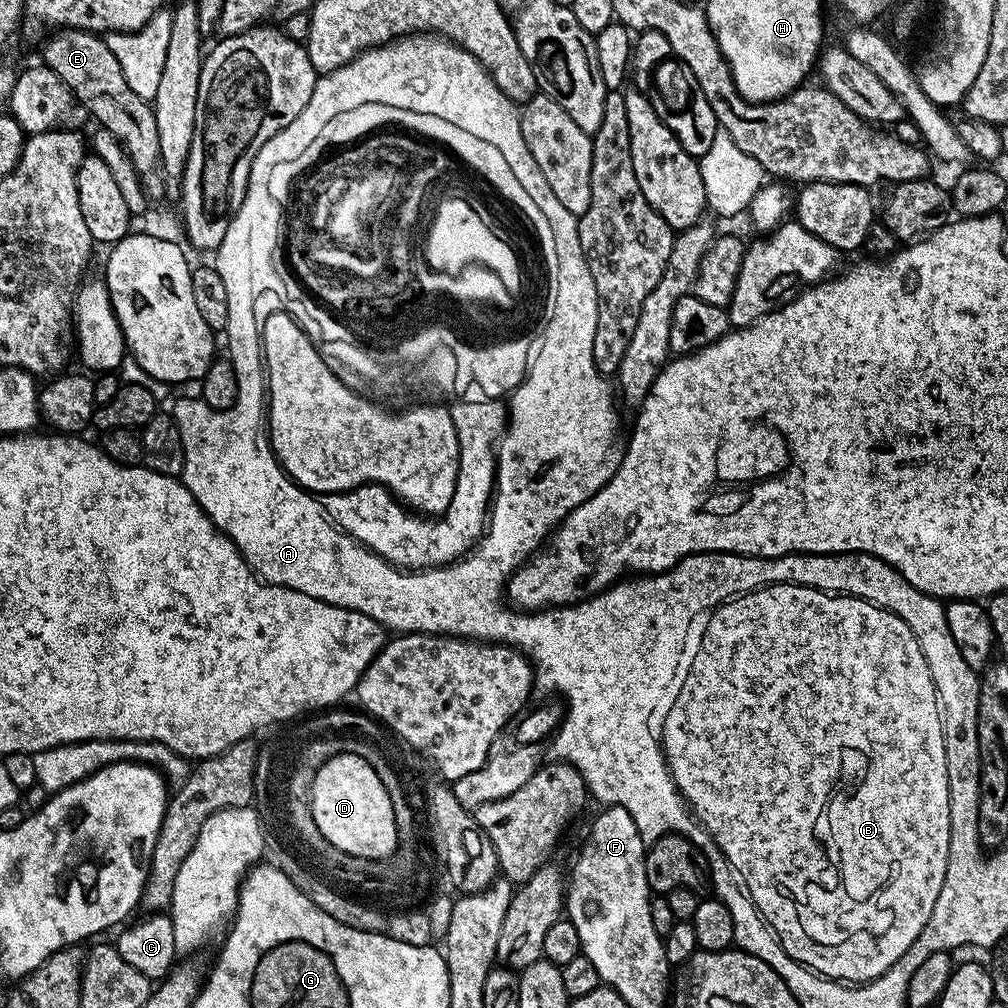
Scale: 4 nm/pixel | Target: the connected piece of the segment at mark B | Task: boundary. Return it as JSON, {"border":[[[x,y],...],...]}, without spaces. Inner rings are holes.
{"border":[[[770,584],[712,609],[707,617],[708,632],[712,637],[695,645],[690,665],[683,675],[682,690],[674,706],[663,713],[662,747],[668,769],[672,771],[672,781],[679,788],[684,803],[732,863],[736,875],[756,903],[760,915],[776,933],[786,954],[829,980],[859,986],[886,974],[886,970],[910,950],[914,938],[922,934],[922,926],[926,926],[926,918],[930,918],[930,910],[934,910],[934,902],[938,902],[938,893],[946,878],[950,850],[950,786],[946,782],[946,746],[942,746],[940,701],[936,699],[936,687],[930,678],[930,666],[926,666],[922,646],[918,646],[918,638],[914,638],[910,626],[906,626],[902,618],[869,600],[859,600],[857,596],[822,592],[824,620],[810,620],[808,610],[808,630],[796,634],[800,640],[792,640],[790,636],[782,640],[782,636],[778,638],[770,632],[774,630],[774,624],[770,622],[776,618],[782,620],[782,616],[792,618],[794,614],[788,612],[788,606],[798,598],[800,584]],[[802,636],[820,642],[802,642]]]}

